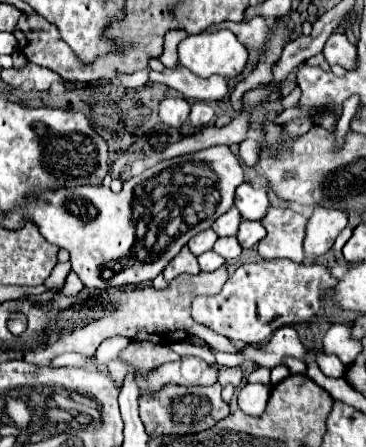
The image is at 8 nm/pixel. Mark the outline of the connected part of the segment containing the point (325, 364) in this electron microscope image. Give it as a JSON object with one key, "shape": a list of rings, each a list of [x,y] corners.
{"shape":[[[312,349],[318,357],[318,367],[326,375],[326,377],[340,378],[344,373],[344,365],[340,365],[340,361],[336,361],[336,357],[324,357],[320,353],[320,349]]]}

